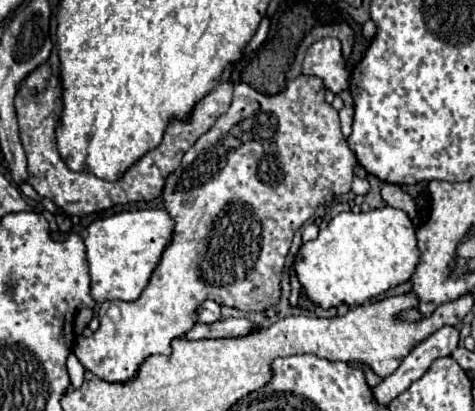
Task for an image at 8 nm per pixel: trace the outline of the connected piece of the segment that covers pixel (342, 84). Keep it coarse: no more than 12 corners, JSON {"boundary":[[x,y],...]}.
{"boundary":[[328,36],[306,52],[302,72],[334,94],[346,90],[340,40]]}

